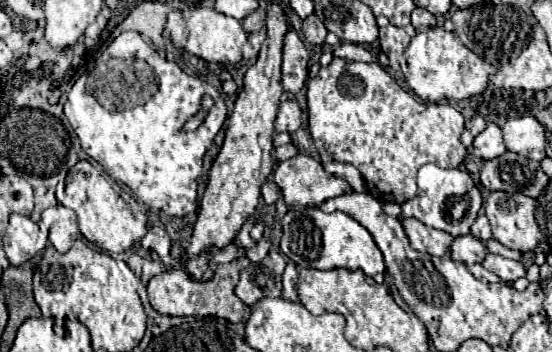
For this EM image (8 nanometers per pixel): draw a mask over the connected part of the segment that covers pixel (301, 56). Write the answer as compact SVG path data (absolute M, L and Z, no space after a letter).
M290 28L284 38L284 60L282 60L282 86L286 92L296 94L308 76L308 50L304 48L298 34Z

